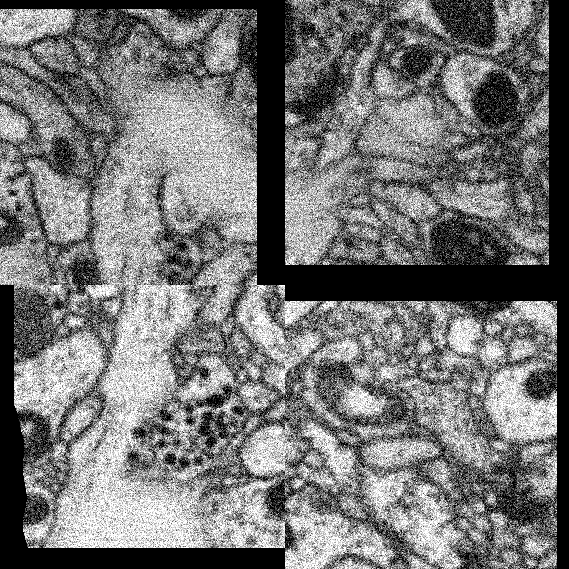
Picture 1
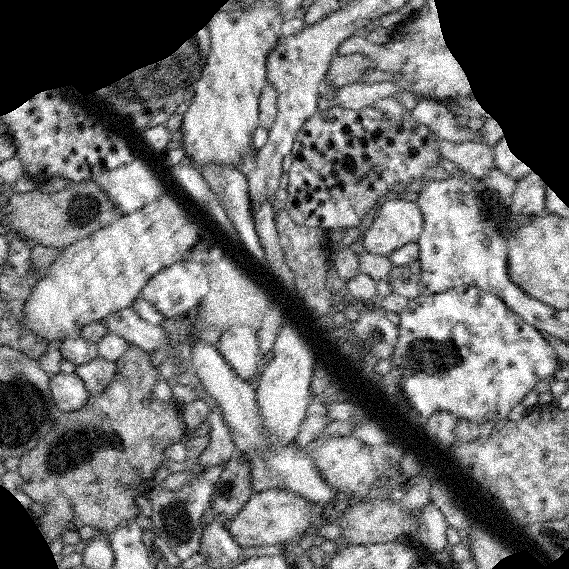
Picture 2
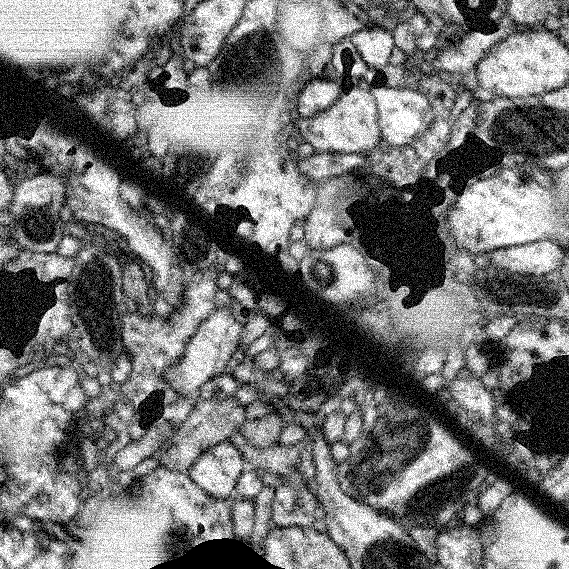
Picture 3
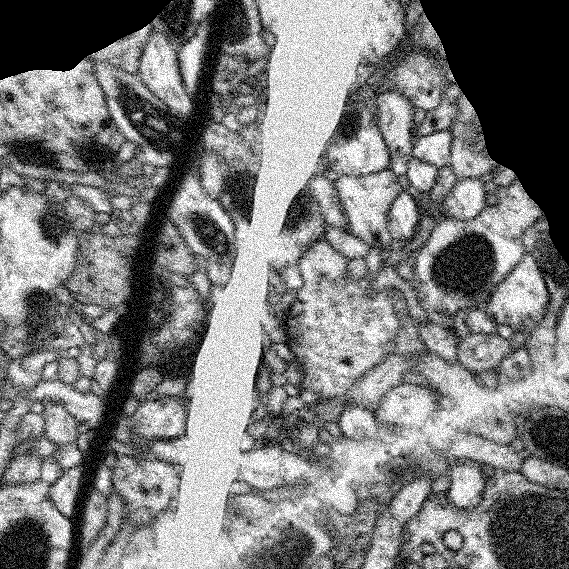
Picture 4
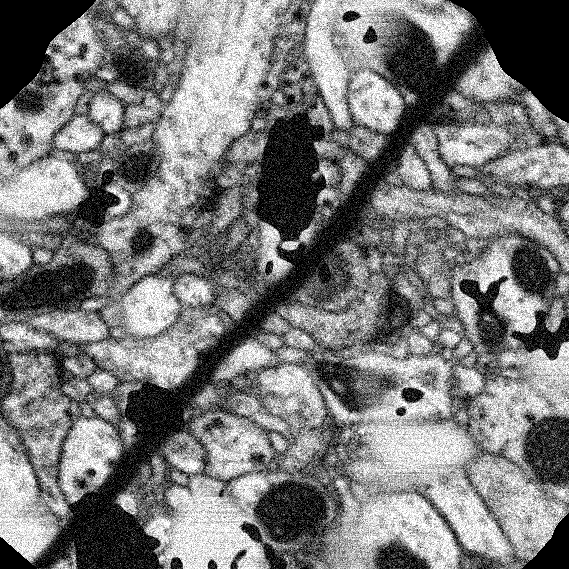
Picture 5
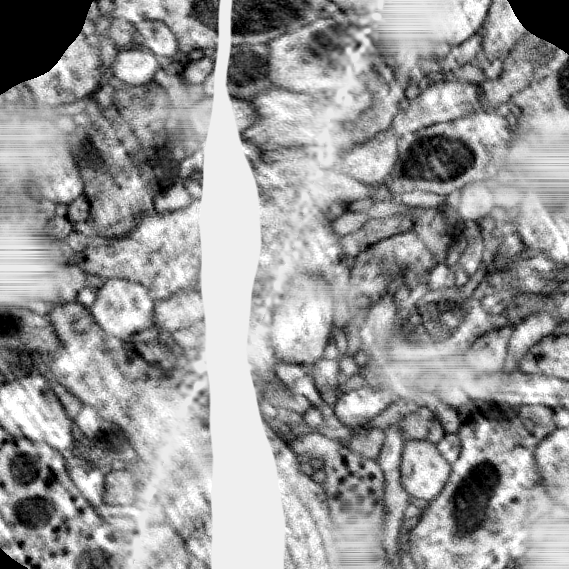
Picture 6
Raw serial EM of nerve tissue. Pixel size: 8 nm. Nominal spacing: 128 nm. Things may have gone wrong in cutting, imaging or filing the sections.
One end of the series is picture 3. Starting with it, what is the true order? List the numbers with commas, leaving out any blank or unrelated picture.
3, 4, 5, 6, 1, 2

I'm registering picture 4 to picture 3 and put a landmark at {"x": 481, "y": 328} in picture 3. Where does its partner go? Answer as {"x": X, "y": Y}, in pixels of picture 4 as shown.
{"x": 137, "y": 164}

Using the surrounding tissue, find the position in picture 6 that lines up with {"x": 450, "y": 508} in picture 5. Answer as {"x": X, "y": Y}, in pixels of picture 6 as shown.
{"x": 483, "y": 36}

